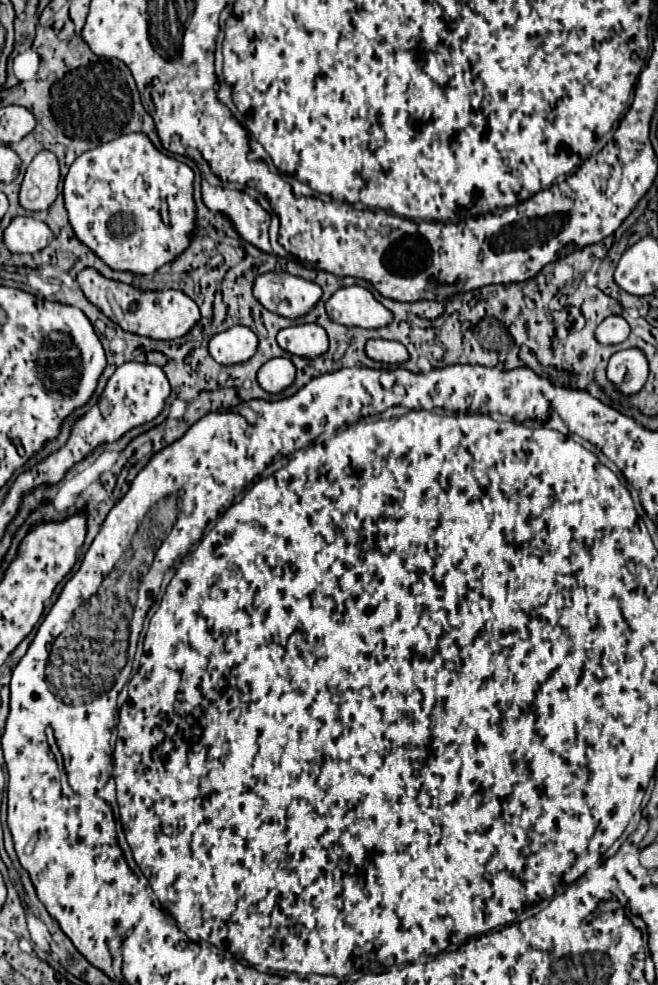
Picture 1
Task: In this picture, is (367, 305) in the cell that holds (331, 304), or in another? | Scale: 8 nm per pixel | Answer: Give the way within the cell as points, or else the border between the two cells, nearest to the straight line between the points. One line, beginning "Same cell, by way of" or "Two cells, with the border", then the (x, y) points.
Same cell, by way of (349, 305)

